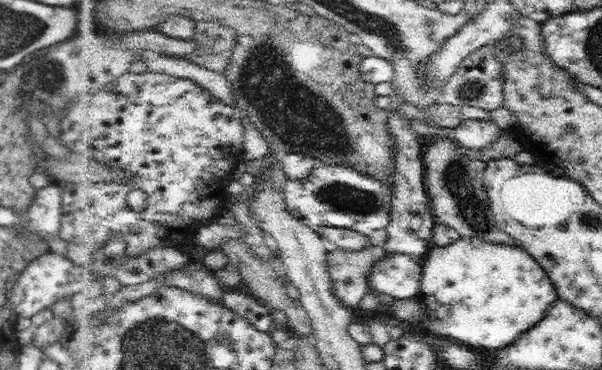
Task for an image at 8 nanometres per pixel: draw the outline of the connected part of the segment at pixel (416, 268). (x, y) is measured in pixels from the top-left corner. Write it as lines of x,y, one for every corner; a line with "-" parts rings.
392,253
378,260
370,277
373,291
389,294
395,299
412,299
422,293
424,278
424,260
404,253

